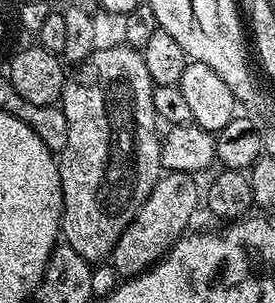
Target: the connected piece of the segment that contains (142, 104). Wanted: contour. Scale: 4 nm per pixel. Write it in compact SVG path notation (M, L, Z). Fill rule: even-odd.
M125 42L118 43L108 48L96 47L83 59L68 75L61 101L65 122L69 122L69 142L65 142L65 150L57 156L57 182L63 195L61 236L89 262L103 262L110 257L117 238L125 234L129 222L133 222L137 210L141 210L164 171L159 153L161 132L155 129L157 115L149 69L140 49L131 48Z

